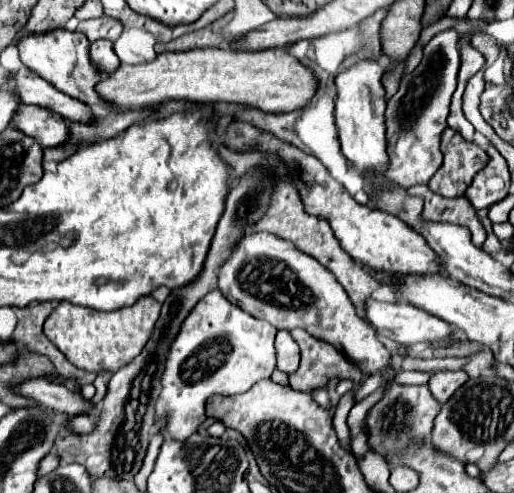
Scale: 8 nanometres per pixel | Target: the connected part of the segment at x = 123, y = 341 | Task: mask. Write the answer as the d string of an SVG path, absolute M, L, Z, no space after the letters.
M144 297L132 307L122 307L120 311L110 313L78 307L72 303L60 303L56 311L46 319L44 333L78 369L90 373L116 373L120 367L128 365L136 355L140 355L154 333L154 325L160 317L160 307L162 305L152 297Z

